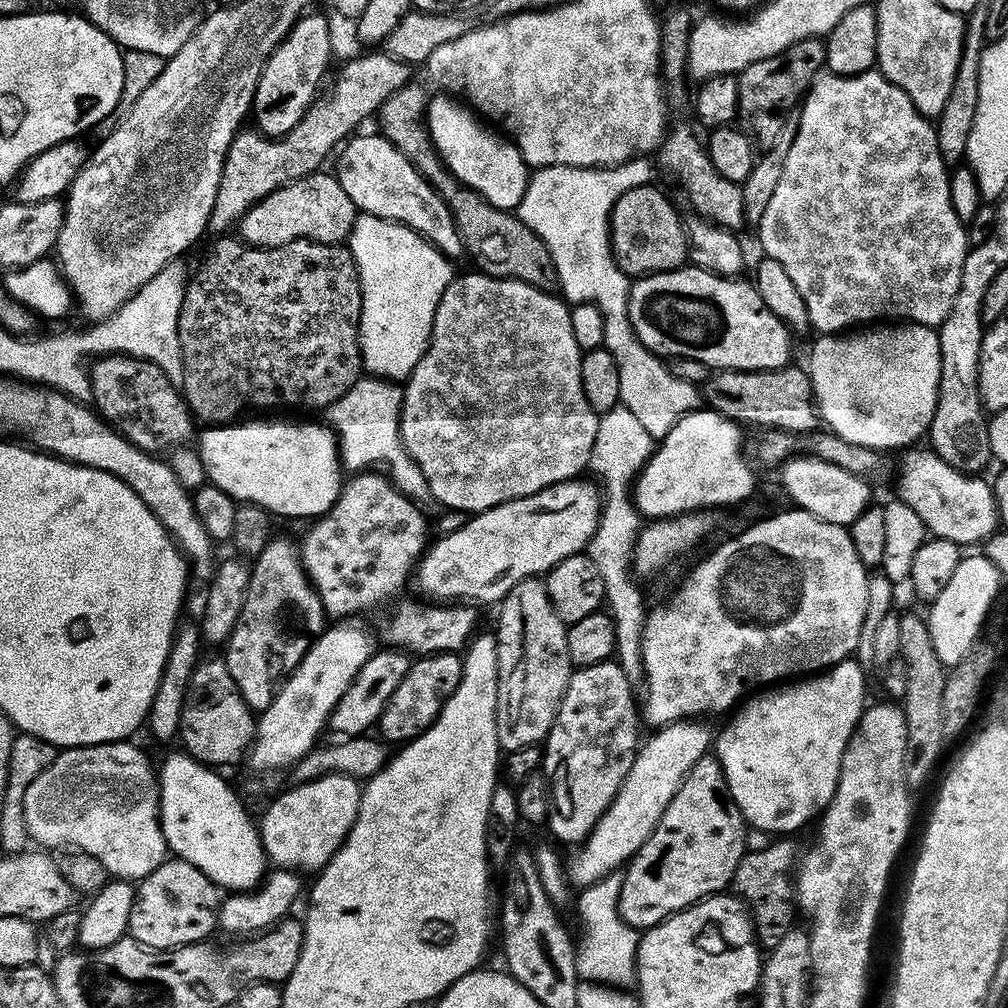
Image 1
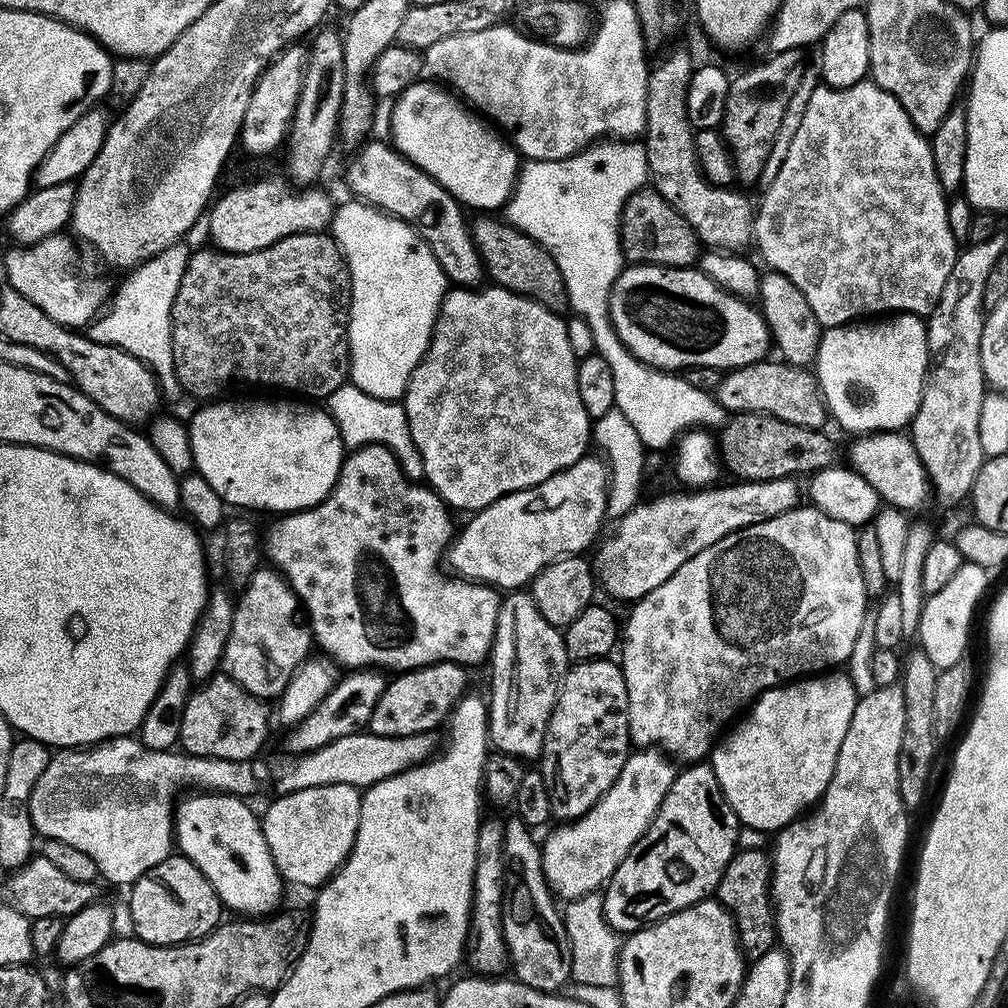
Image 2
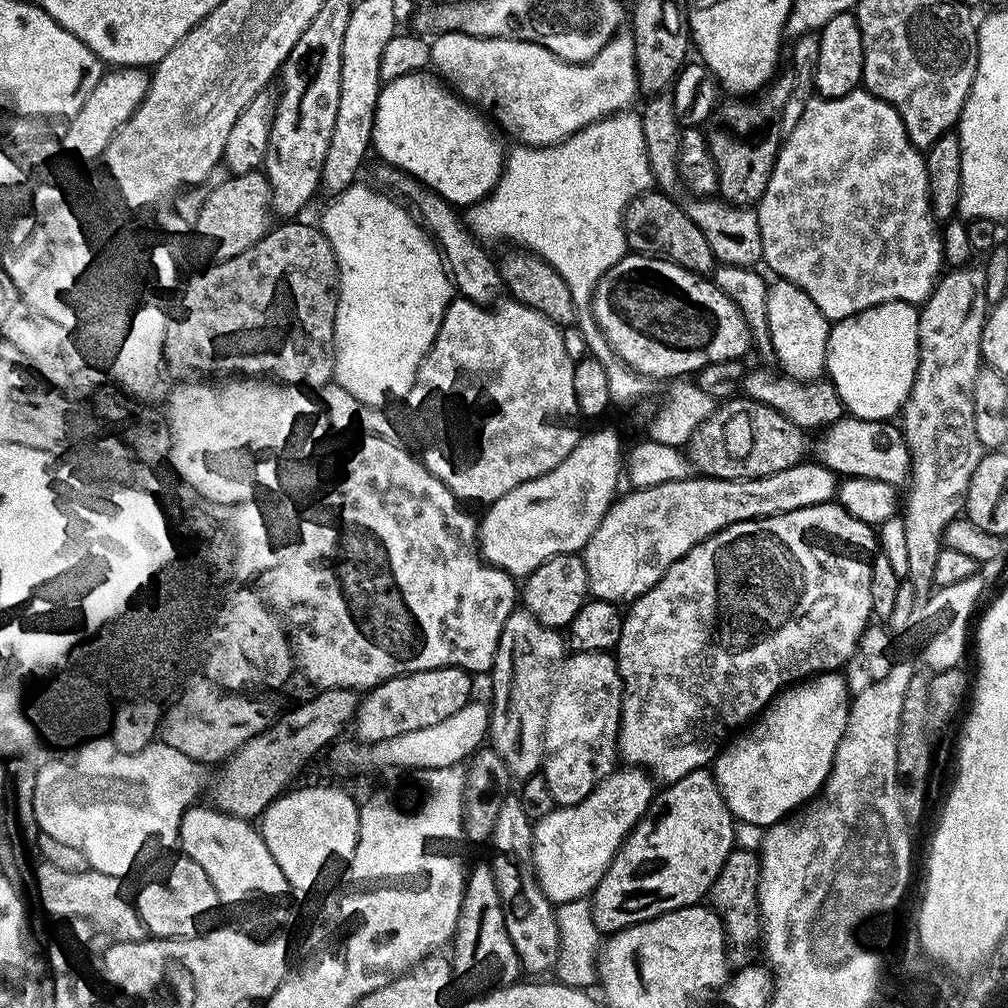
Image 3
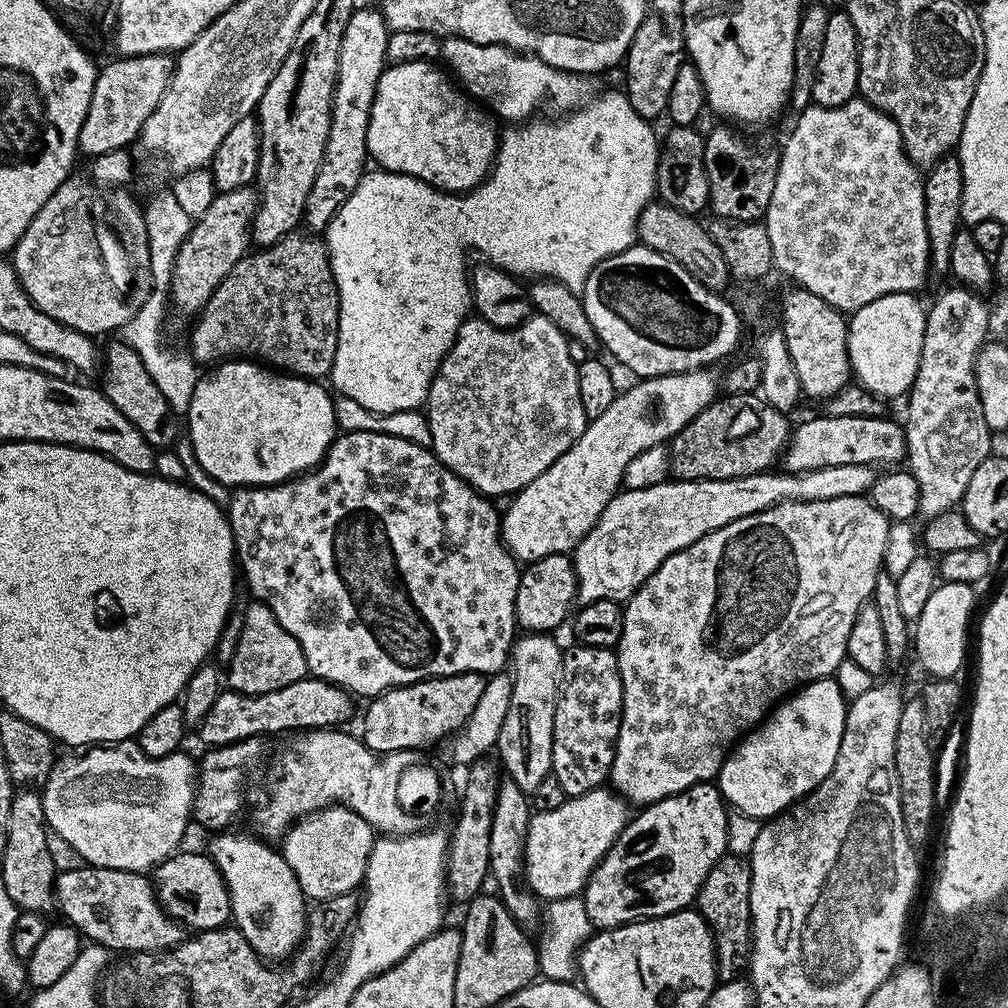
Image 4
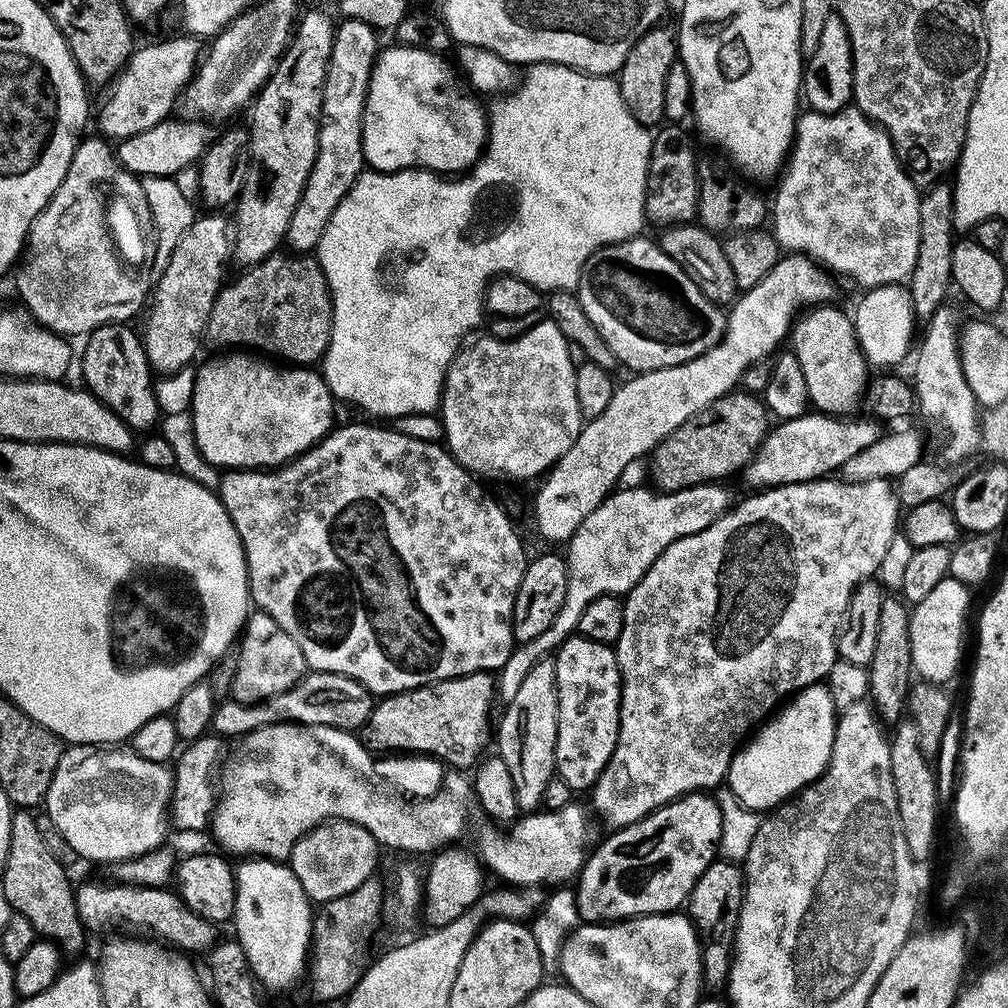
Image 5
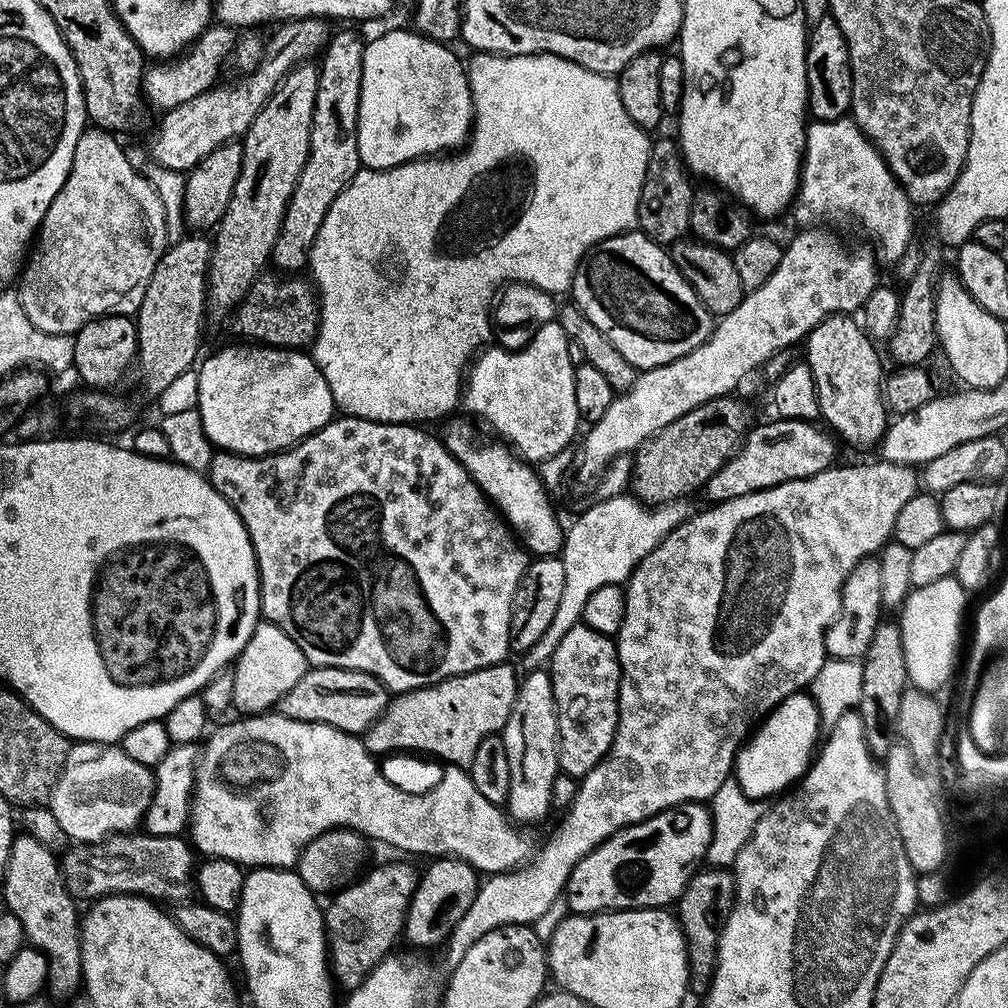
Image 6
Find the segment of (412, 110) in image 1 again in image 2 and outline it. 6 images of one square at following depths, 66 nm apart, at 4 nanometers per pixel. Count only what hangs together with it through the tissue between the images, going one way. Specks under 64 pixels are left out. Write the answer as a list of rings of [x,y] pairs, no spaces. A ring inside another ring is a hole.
[[[484,214],[479,217],[481,220],[472,220],[471,234],[476,248],[480,252],[481,262],[487,279],[493,285],[505,288],[511,292],[517,292],[519,296],[528,296],[534,302],[538,302],[542,306],[546,306],[552,312],[561,314],[569,311],[568,291],[566,290],[566,282],[562,278],[562,270],[558,270],[558,262],[554,262],[554,258],[547,250],[542,247],[536,240],[531,240],[526,233],[520,232],[514,225],[508,223],[507,219],[497,217],[492,214]]]

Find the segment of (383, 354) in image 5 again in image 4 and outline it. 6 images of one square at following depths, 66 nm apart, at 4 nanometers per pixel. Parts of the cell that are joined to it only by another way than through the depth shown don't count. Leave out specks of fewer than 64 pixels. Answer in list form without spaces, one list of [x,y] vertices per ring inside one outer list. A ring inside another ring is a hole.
[[[623,91],[608,92],[605,96],[589,99],[583,106],[569,111],[565,120],[556,120],[551,124],[548,120],[533,119],[531,122],[521,123],[519,126],[508,126],[499,133],[496,159],[492,171],[484,178],[484,183],[472,189],[471,192],[453,194],[441,192],[413,176],[404,176],[401,172],[386,172],[383,170],[365,171],[364,177],[358,182],[354,194],[346,198],[346,202],[334,214],[326,229],[326,243],[328,257],[334,274],[336,289],[340,295],[340,317],[338,318],[338,342],[330,373],[331,387],[339,395],[358,402],[358,406],[366,406],[366,410],[378,412],[381,416],[395,416],[409,414],[416,407],[423,405],[428,399],[428,391],[436,371],[444,361],[444,355],[456,341],[458,330],[469,319],[470,309],[473,307],[472,285],[470,283],[469,265],[464,265],[464,255],[468,248],[481,252],[483,259],[496,265],[504,271],[517,277],[536,276],[532,278],[551,278],[557,280],[574,293],[583,293],[586,278],[600,260],[618,254],[622,250],[637,243],[636,220],[640,211],[653,199],[656,191],[656,163],[660,157],[658,136],[652,133],[653,125],[643,120],[636,113],[634,106],[630,106],[628,97]]]

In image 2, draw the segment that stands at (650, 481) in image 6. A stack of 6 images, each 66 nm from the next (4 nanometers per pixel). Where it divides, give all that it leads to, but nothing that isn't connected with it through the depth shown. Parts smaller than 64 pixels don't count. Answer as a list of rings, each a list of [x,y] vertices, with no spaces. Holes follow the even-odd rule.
[[[737,412],[725,423],[718,432],[718,456],[723,467],[733,472],[733,477],[741,481],[749,480],[777,480],[783,476],[800,478],[803,472],[813,474],[824,468],[831,468],[841,459],[842,452],[836,449],[836,444],[827,436],[827,431],[807,428],[806,426],[794,426],[782,422],[773,416],[758,414],[757,412]]]

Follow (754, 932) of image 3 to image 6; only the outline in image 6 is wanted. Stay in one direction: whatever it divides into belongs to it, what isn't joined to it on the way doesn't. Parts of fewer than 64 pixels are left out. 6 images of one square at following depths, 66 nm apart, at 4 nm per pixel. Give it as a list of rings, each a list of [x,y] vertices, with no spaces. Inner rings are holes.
[[[704,866],[701,867],[699,872],[694,873],[691,882],[686,886],[686,890],[682,890],[680,899],[675,905],[674,912],[679,919],[680,929],[684,935],[686,950],[688,951],[688,986],[693,997],[703,998],[708,992],[708,987],[712,985],[716,959],[718,958],[720,935],[730,918],[734,901],[736,901],[735,875],[724,866]]]

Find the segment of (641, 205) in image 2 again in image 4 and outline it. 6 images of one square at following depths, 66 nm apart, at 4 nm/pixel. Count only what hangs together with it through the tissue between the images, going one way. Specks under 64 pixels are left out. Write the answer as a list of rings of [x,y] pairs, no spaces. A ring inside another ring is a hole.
[[[649,202],[636,220],[636,234],[639,243],[650,250],[658,250],[666,258],[678,262],[686,274],[693,276],[699,284],[706,286],[711,292],[723,293],[724,287],[730,284],[726,258],[722,258],[722,250],[718,250],[718,242],[708,232],[707,227],[695,216],[682,210],[674,210],[668,204]]]

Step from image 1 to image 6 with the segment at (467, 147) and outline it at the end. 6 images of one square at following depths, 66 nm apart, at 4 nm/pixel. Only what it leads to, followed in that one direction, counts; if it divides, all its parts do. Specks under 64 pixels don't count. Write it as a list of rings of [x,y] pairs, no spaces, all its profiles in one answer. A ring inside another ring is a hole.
[[[409,30],[409,32],[384,32],[377,40],[369,39],[365,43],[364,57],[362,58],[362,94],[358,102],[358,154],[363,167],[377,170],[396,168],[398,165],[411,160],[432,158],[437,154],[448,154],[453,150],[464,147],[472,123],[472,91],[468,85],[465,61],[463,59],[460,61],[448,48],[451,47],[447,43],[439,40],[429,40],[427,36],[422,36],[415,30]]]

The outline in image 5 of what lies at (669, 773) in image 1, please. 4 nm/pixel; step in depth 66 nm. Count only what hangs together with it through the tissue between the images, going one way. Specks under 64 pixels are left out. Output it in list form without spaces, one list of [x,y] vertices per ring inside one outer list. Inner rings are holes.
[[[579,802],[562,806],[562,810],[532,810],[521,815],[507,829],[487,826],[474,843],[485,869],[512,886],[564,886],[579,876],[590,851],[588,816]]]

